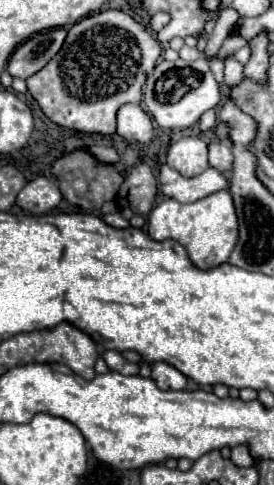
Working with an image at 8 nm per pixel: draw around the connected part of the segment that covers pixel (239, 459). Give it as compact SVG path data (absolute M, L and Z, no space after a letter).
M236 446L230 454L230 460L232 464L236 464L238 468L250 468L254 464L254 458L248 454L248 448L246 446Z

